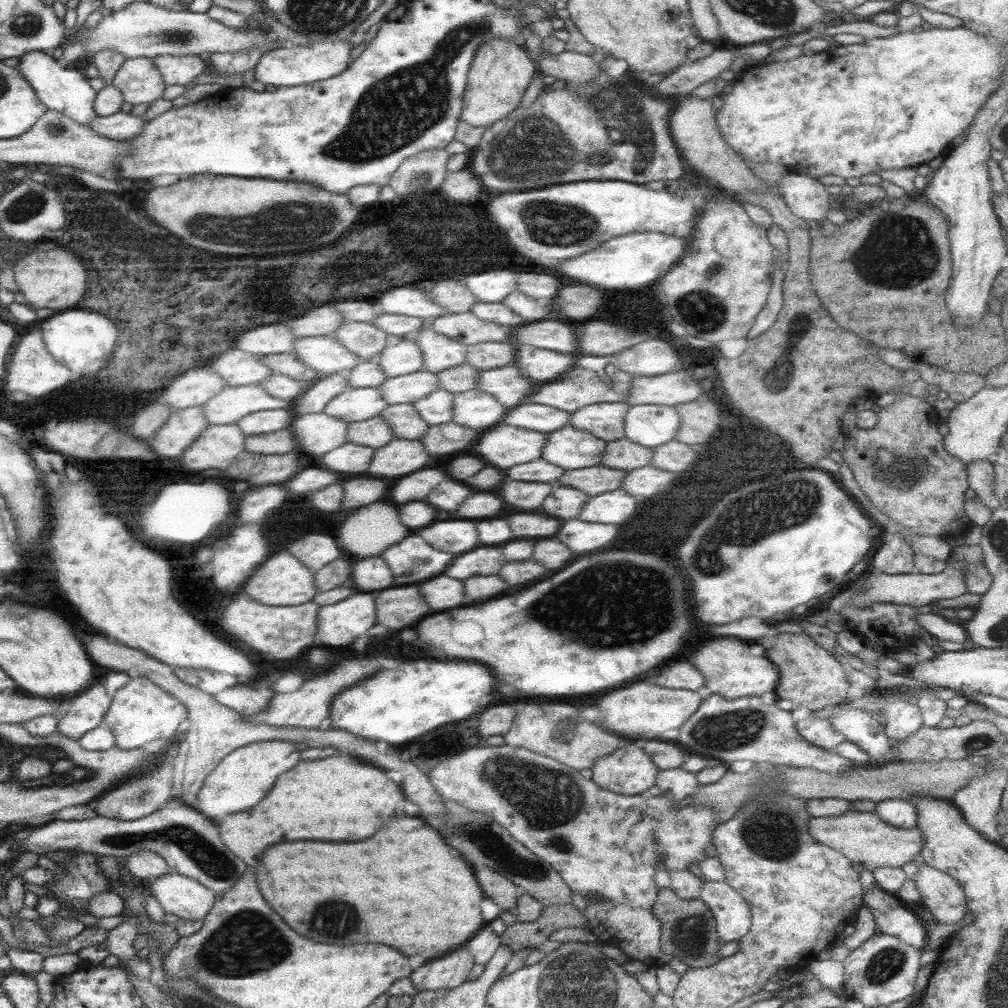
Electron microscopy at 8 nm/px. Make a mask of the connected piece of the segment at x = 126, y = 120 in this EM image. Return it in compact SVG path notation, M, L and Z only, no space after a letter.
M117 111L115 114L100 117L87 123L87 128L95 132L97 136L109 138L109 140L129 140L135 137L145 125L145 120L141 116L135 116L123 111Z

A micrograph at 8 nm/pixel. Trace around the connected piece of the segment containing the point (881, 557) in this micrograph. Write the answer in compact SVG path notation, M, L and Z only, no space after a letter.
M881 530L881 546L871 559L871 568L888 575L904 575L913 572L910 547L901 536Z

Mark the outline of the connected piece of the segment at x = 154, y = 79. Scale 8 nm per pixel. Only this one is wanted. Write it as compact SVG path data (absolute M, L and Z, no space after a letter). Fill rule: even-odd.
M145 58L125 59L110 85L117 88L123 100L131 105L159 100L166 86L159 70L151 60Z

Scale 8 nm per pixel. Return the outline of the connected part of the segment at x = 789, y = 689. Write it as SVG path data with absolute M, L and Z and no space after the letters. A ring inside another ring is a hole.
M779 633L775 644L764 650L764 655L777 667L777 684L774 689L777 702L788 700L791 702L789 714L793 722L805 719L813 710L821 710L827 706L835 706L846 702L846 691L849 687L844 668L827 650L815 644L807 634Z

